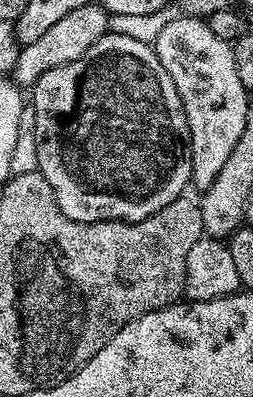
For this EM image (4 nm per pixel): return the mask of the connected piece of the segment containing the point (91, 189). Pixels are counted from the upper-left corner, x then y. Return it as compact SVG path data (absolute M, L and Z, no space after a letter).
M109 32L86 52L86 56L78 56L65 66L50 68L50 72L42 72L38 80L30 88L30 108L36 113L36 147L38 148L38 169L42 176L46 176L46 184L54 188L54 196L58 200L58 208L70 216L70 220L79 222L141 222L146 216L154 216L166 204L189 189L192 180L192 157L188 147L188 121L186 112L182 108L182 100L178 96L178 88L174 88L174 80L162 68L155 49L142 40L130 40L130 36L122 36Z

